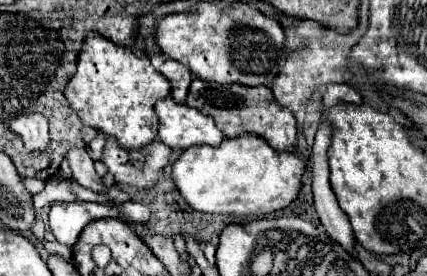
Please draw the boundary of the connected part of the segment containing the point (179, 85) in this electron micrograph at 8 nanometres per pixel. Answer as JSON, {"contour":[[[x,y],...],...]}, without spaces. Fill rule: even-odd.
{"contour":[[[167,59],[167,61],[159,67],[159,71],[161,71],[161,75],[165,75],[165,77],[169,79],[169,83],[171,83],[171,97],[173,97],[175,101],[183,103],[185,97],[187,97],[187,91],[189,91],[191,71],[189,71],[185,65],[181,65],[181,63],[173,61],[173,59]]]}

